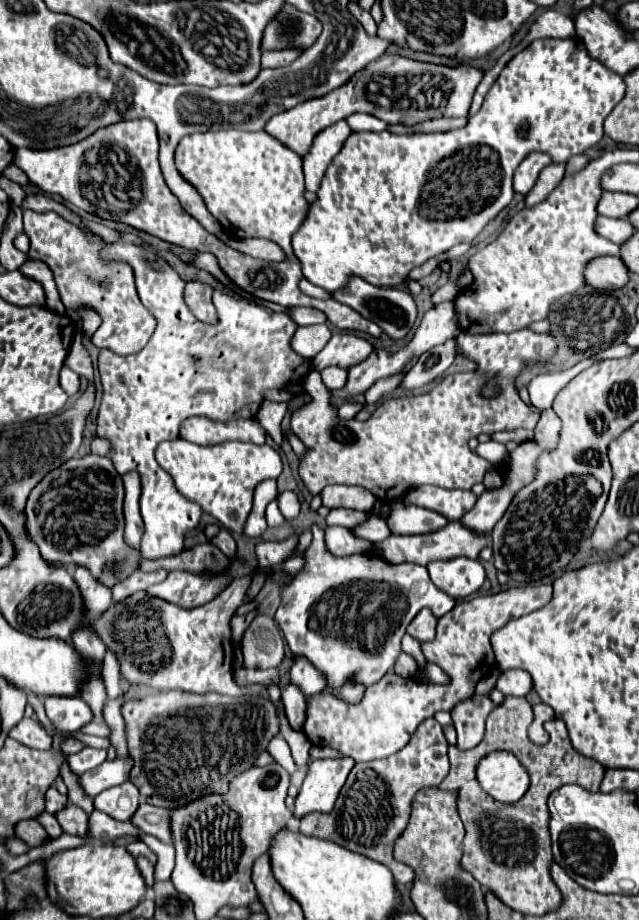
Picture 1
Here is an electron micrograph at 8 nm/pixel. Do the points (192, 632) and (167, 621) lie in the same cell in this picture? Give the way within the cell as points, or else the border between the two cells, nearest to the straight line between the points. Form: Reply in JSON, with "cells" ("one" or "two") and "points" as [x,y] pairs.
{"cells":"one","points":[[179,623]]}

